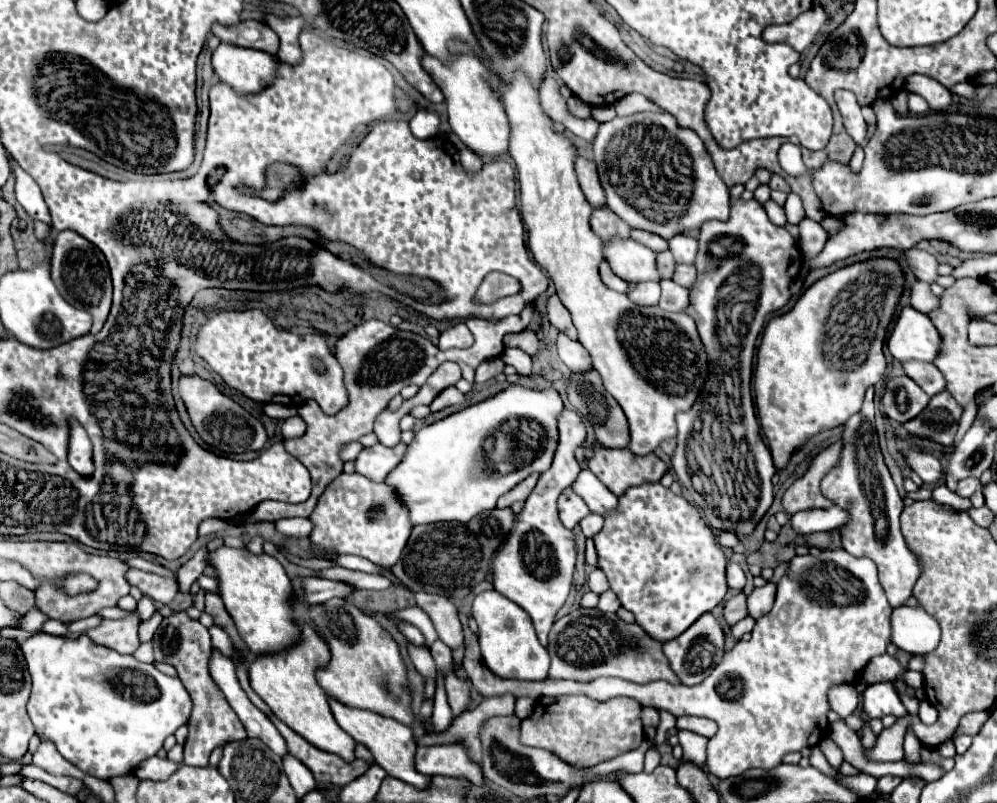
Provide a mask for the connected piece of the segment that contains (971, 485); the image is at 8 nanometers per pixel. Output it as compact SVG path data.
M975 477L961 479L961 481L959 481L959 487L957 487L957 495L961 495L961 497L971 497L979 487L981 487L981 483L979 483L979 479L975 479Z

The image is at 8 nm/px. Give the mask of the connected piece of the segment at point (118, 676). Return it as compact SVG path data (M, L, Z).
M35 633L19 643L25 655L27 669L33 679L33 691L27 703L29 719L37 737L55 743L57 751L83 773L97 779L113 779L129 775L137 765L153 757L165 737L173 735L191 715L191 697L177 677L163 675L155 665L137 661L133 655L121 655L113 649L93 643L87 635L77 639Z

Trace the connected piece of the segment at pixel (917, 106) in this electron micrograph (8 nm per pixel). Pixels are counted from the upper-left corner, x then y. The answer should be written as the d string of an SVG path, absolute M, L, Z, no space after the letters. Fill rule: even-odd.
M909 93L909 111L911 111L911 115L925 115L929 111L929 105L919 95Z

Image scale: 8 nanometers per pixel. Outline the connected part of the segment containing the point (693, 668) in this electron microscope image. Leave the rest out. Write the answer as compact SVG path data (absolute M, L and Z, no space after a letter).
M707 611L685 633L681 633L679 637L675 637L671 641L665 641L663 649L665 649L665 655L667 655L669 663L673 665L673 671L681 679L681 683L683 685L697 685L707 675L711 675L713 667L717 667L721 663L723 655L725 655L725 631L723 631L723 625L711 611Z

